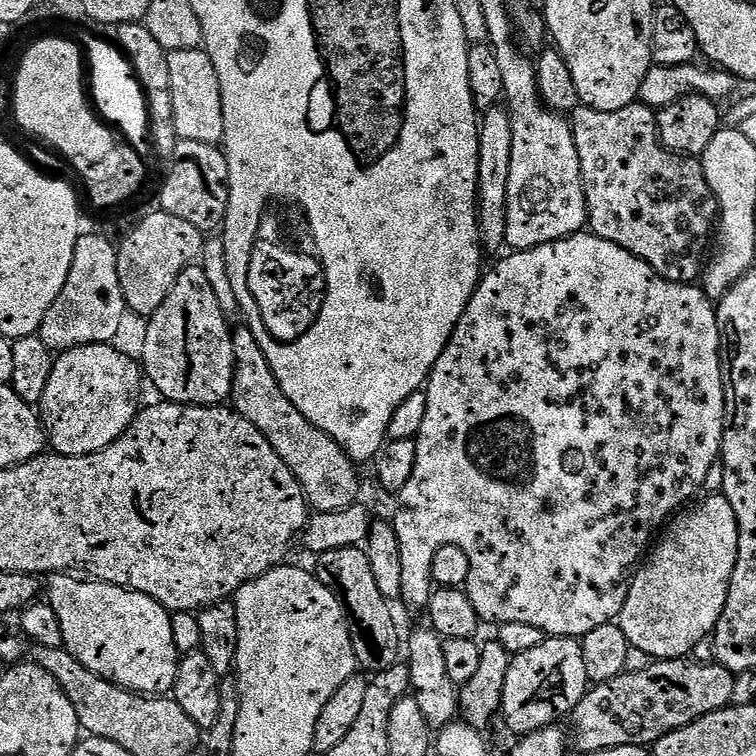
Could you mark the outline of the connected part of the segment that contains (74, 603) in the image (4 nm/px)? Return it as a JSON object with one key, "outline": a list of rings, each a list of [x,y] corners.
{"outline":[[[52,574],[46,580],[46,600],[62,626],[64,647],[86,670],[106,678],[120,688],[141,694],[168,694],[176,686],[178,653],[174,646],[174,634],[170,631],[172,613],[157,600],[131,588],[119,588],[116,584],[103,584],[95,578],[77,578],[72,574]]]}

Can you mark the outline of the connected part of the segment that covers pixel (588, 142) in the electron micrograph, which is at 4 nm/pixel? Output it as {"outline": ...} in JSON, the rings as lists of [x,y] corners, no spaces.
{"outline":[[[639,102],[626,106],[622,110],[614,110],[613,112],[599,112],[593,108],[577,106],[570,113],[574,142],[578,146],[580,173],[582,174],[582,182],[584,183],[584,197],[588,203],[588,224],[590,225],[592,235],[602,238],[606,242],[614,242],[618,246],[622,246],[630,254],[634,254],[639,260],[645,260],[663,280],[669,280],[675,284],[692,284],[699,281],[702,276],[702,263],[700,264],[700,259],[704,256],[704,247],[708,244],[708,235],[711,232],[713,235],[714,225],[718,220],[718,205],[715,194],[710,190],[710,186],[706,182],[703,163],[697,157],[681,156],[678,152],[668,151],[661,144],[660,137],[656,131],[656,118],[657,113],[653,109],[649,108],[647,104]]]}

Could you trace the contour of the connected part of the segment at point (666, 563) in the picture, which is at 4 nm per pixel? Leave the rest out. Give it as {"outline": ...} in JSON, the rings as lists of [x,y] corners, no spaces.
{"outline":[[[723,494],[708,496],[701,504],[695,504],[693,503],[687,510],[681,511],[671,521],[672,526],[670,524],[663,529],[662,537],[664,536],[664,538],[661,544],[657,543],[647,553],[643,563],[635,569],[628,585],[626,602],[618,617],[619,626],[626,634],[629,645],[635,651],[637,648],[638,651],[652,656],[648,658],[653,661],[683,660],[691,657],[692,651],[707,636],[709,639],[715,633],[716,623],[720,621],[720,615],[726,606],[730,578],[734,574],[736,555],[738,554],[736,515]]]}

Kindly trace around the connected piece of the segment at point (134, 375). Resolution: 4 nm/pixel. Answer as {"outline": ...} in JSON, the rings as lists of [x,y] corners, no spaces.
{"outline":[[[87,344],[81,348],[71,348],[69,352],[61,352],[55,357],[52,369],[50,370],[50,382],[46,382],[46,394],[42,394],[38,405],[38,415],[44,425],[47,443],[50,445],[53,453],[61,456],[85,456],[101,452],[106,446],[110,446],[114,441],[125,432],[136,417],[140,400],[140,380],[142,381],[142,368],[139,363],[136,364],[124,352],[119,352],[116,346],[112,344]]]}

